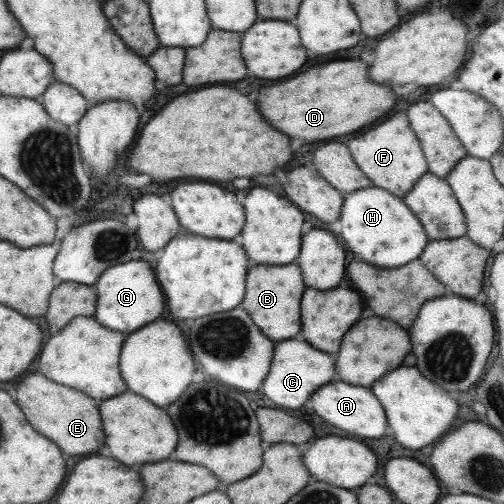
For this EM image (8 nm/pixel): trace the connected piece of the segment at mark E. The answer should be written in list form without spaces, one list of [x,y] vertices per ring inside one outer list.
[[[29,374],[17,384],[17,396],[14,400],[23,410],[27,422],[41,434],[53,440],[65,454],[91,454],[103,446],[105,436],[101,430],[101,418],[95,402],[79,390],[59,386],[45,376]]]

